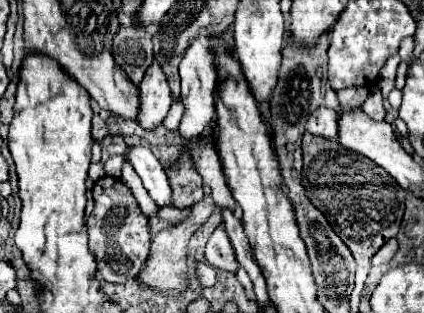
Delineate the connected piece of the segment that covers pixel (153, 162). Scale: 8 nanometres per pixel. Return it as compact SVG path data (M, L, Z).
M132 147L128 153L128 159L134 167L134 171L140 175L144 189L154 199L158 207L170 207L172 205L172 189L168 185L168 177L160 165L160 161L154 157L154 153L148 147Z

